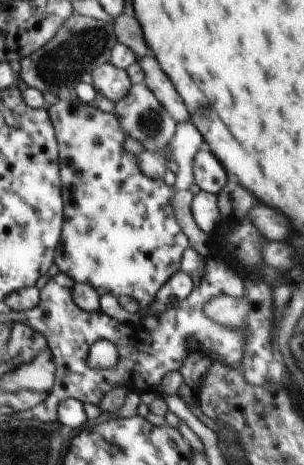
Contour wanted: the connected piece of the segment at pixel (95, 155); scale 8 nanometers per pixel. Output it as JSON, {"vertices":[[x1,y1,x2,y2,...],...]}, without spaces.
{"vertices":[[61,100,56,102,51,108,48,109,49,116,51,116,51,122,53,122,53,128,55,128,55,134,58,142,57,162,59,163,60,179,61,179,61,192,63,197,64,219,62,224,60,243,56,249,56,255,54,263,57,264,61,273,67,274,69,278,72,278,75,283,89,284,95,288,100,294,112,294,115,297,128,296,133,299,139,305,139,312,142,314,149,314,149,308,155,300,155,294,159,292,159,288,163,286,175,274,180,270,180,260,182,259,185,249,189,247,189,240,187,236,181,230,181,226,177,224,175,219,175,213,173,212,173,206,171,206,171,198,176,193,172,186,167,186,163,179,153,180,149,176,145,176,137,164,137,157,124,147,124,143,128,138,125,134,125,130,121,128,121,122,119,118,115,116,115,113,103,112,98,108,91,107,90,103,83,102,71,102]]}

